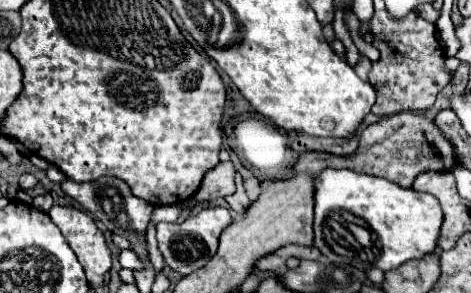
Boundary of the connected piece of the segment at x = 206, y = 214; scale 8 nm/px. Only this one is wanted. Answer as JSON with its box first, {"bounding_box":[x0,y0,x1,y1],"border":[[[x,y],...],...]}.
{"bounding_box":[156,207,232,275],"border":[[[224,207],[200,209],[196,215],[190,215],[182,223],[158,223],[156,241],[158,241],[158,249],[164,257],[164,263],[170,269],[178,271],[180,275],[190,275],[192,271],[204,267],[210,261],[210,257],[216,253],[218,237],[222,233],[222,229],[226,229],[228,223],[232,223],[232,217],[230,217],[228,209],[224,209]]]}

